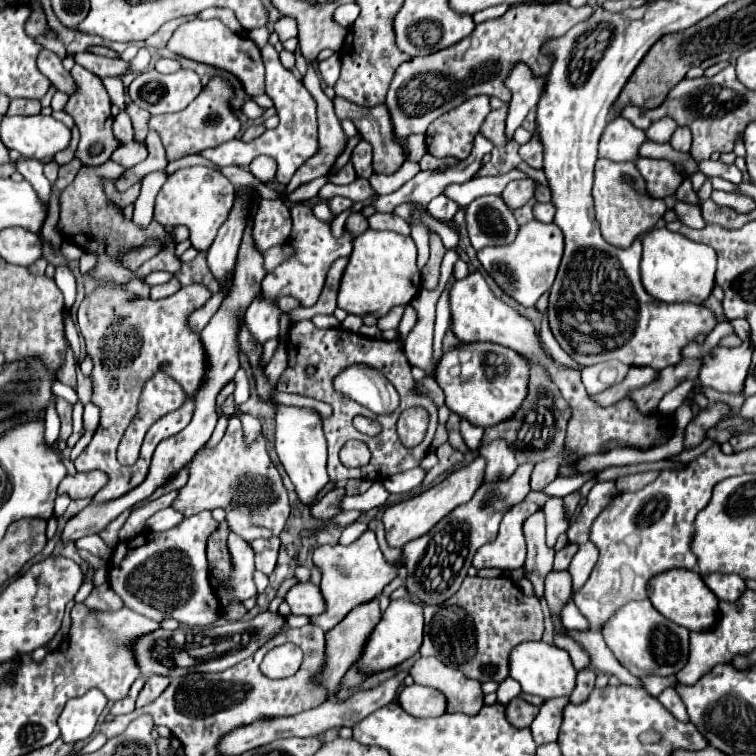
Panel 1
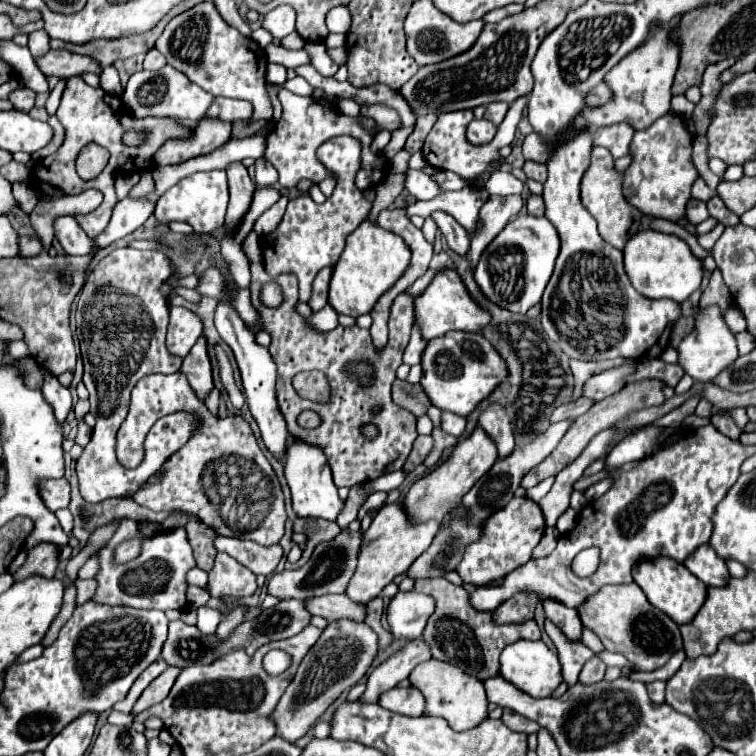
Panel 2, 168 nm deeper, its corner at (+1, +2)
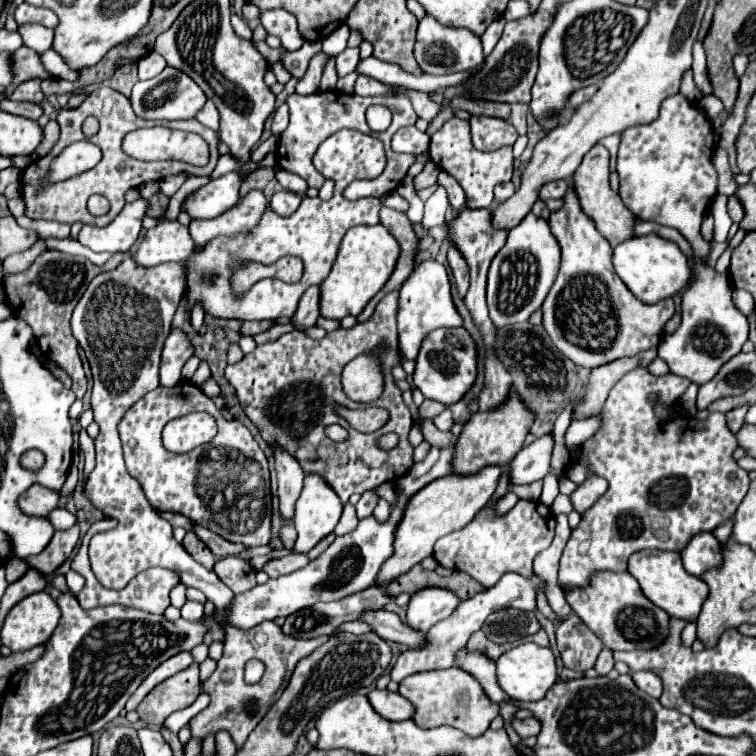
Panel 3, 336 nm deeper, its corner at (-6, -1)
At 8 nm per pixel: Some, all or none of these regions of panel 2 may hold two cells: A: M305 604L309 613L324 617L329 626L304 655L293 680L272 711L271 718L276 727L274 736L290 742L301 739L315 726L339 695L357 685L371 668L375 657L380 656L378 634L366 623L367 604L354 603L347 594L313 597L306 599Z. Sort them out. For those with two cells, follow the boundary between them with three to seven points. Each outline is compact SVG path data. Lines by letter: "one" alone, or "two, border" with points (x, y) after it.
A: two, border (329, 622), (341, 618), (365, 622)

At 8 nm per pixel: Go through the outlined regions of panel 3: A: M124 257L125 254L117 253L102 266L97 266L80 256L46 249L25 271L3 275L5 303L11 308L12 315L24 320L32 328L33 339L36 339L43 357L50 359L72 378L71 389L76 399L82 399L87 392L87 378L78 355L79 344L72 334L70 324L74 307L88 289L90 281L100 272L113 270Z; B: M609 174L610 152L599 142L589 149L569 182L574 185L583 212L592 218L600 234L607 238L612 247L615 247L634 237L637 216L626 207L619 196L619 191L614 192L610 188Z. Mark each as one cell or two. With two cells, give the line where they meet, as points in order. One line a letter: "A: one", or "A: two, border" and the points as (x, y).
A: one
B: one

